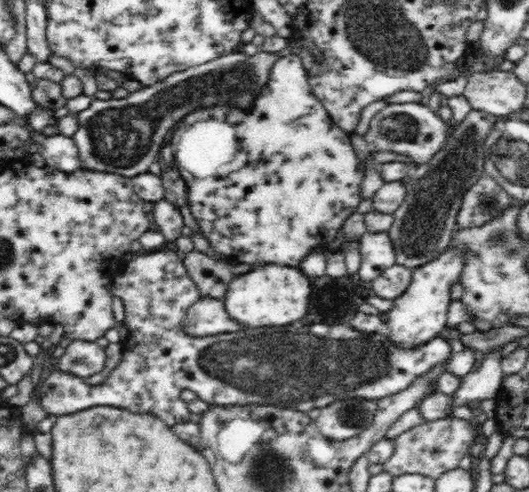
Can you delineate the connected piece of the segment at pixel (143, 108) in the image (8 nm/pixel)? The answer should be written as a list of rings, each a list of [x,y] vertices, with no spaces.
[[[259,51],[254,56],[246,56],[239,52],[223,55],[211,62],[194,66],[189,70],[175,72],[165,80],[146,86],[142,90],[129,92],[121,100],[100,100],[92,98],[92,104],[85,110],[76,114],[80,128],[73,135],[74,142],[79,150],[79,158],[90,171],[119,174],[126,178],[134,178],[138,174],[149,172],[149,167],[157,162],[160,147],[166,134],[172,132],[175,126],[186,114],[208,108],[208,106],[232,106],[233,108],[250,108],[259,92],[267,86],[268,74],[279,60],[276,54]]]

